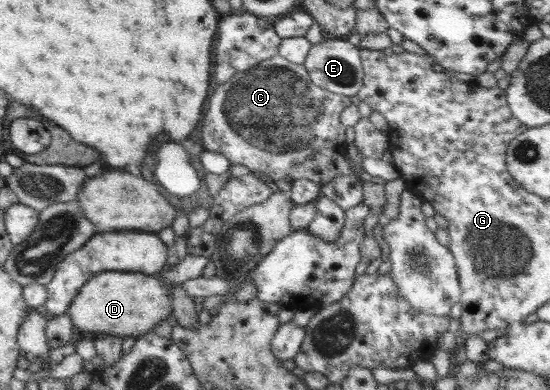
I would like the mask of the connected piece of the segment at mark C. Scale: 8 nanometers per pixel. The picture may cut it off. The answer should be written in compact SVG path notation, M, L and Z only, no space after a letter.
M304 37L282 39L278 55L261 61L244 72L237 72L229 81L217 85L213 97L203 111L201 145L204 150L213 150L227 157L231 164L245 165L252 173L260 172L273 181L281 179L308 179L320 187L329 183L337 175L353 174L348 161L346 127L340 121L345 107L351 105L347 96L337 95L317 87L309 79L303 66L312 44Z

